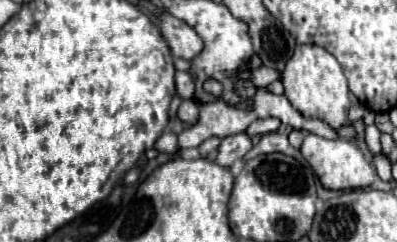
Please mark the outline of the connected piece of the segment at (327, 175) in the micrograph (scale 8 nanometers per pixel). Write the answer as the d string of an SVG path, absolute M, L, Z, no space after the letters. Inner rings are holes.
M307 134L305 140L303 140L303 146L301 146L301 154L309 162L313 172L317 174L323 188L327 188L327 190L367 188L367 186L371 186L371 182L375 178L375 170L373 170L373 164L369 162L369 158L361 152L361 148L357 148L347 138L325 140L317 134Z

